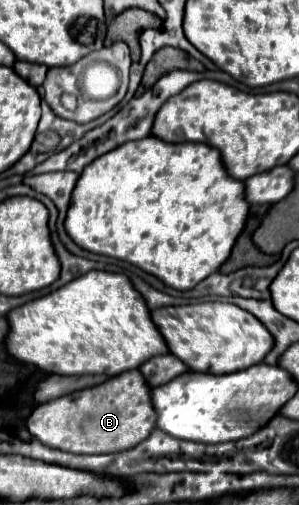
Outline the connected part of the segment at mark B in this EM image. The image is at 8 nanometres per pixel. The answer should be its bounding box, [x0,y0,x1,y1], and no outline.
[26,369,156,453]

